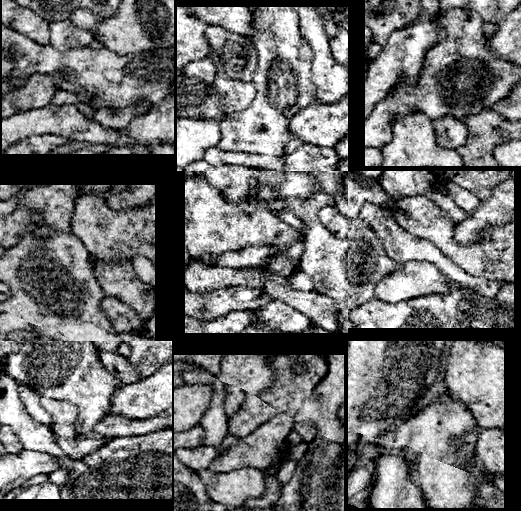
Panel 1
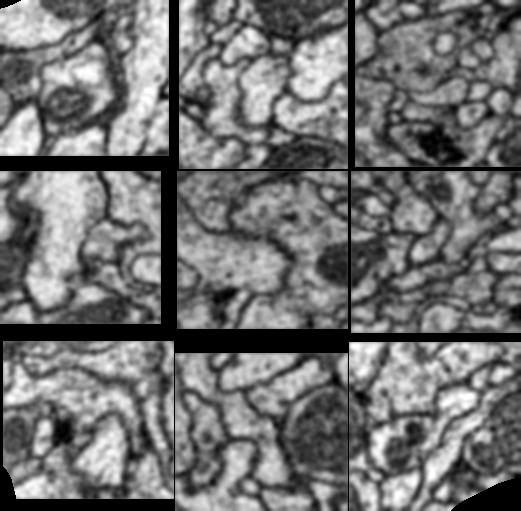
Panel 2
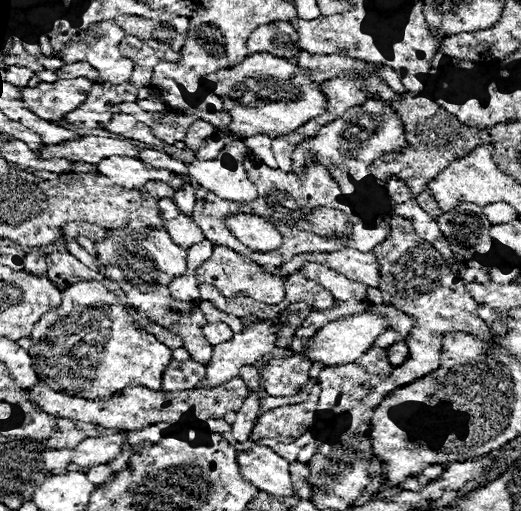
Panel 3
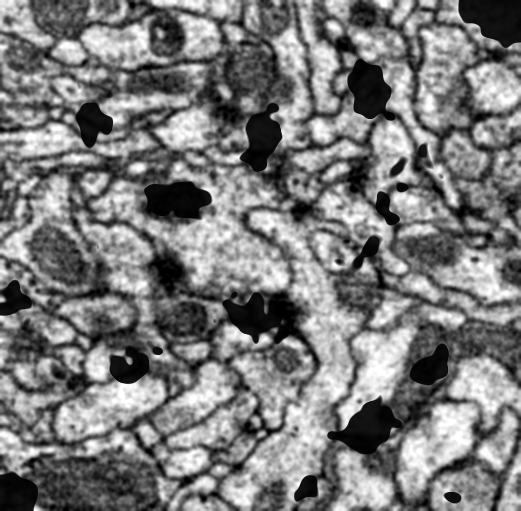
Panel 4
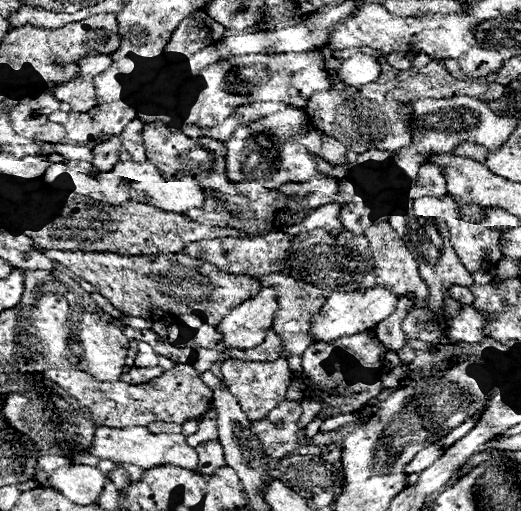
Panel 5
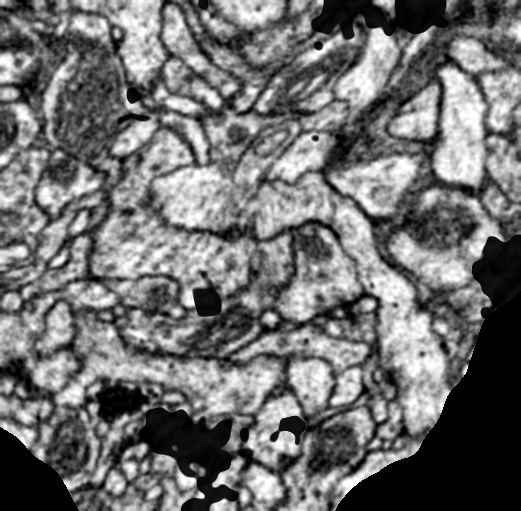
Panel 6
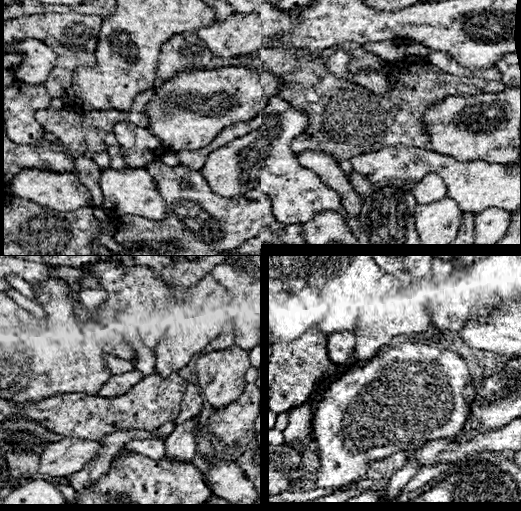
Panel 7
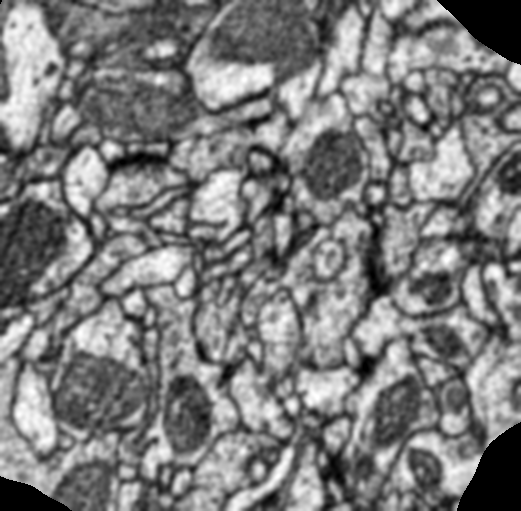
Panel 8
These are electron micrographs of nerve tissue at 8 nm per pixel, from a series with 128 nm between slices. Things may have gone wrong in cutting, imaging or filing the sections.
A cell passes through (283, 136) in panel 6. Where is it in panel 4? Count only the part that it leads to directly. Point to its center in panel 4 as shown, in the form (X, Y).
(332, 253)

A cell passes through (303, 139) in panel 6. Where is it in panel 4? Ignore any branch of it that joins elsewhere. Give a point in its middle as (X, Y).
(387, 315)

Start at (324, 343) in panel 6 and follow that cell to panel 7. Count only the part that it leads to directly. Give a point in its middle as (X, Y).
(235, 424)

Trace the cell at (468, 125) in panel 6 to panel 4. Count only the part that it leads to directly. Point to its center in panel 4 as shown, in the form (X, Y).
(445, 438)

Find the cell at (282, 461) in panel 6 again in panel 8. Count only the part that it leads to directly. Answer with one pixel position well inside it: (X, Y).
(161, 266)

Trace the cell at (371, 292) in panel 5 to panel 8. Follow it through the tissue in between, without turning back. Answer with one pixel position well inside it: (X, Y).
(224, 193)

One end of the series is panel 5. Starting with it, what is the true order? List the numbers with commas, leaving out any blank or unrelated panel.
5, 7, 3, 8, 1, 4, 2, 6

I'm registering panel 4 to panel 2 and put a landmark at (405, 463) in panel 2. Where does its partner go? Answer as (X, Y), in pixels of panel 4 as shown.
(191, 17)

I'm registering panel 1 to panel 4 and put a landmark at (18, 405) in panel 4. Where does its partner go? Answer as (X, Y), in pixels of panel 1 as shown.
(56, 410)

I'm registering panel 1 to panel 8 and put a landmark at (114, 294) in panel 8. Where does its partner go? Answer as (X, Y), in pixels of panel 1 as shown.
(141, 394)

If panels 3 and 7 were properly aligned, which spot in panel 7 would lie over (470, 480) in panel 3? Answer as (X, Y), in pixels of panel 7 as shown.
(418, 472)

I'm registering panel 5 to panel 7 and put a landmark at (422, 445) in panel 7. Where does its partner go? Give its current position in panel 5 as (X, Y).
(450, 438)

